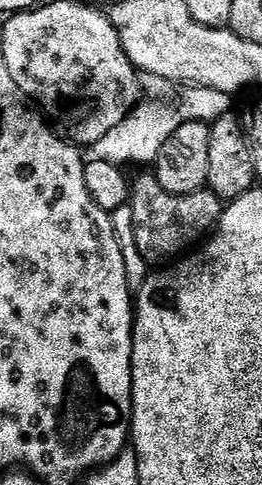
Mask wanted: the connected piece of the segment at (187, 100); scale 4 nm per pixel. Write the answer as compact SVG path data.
M155 74L142 75L139 85L143 95L134 105L129 116L123 118L123 122L119 122L119 126L115 126L115 130L111 130L111 134L99 138L99 142L92 145L91 152L96 159L122 166L130 166L129 164L152 165L157 159L159 150L163 150L163 142L167 142L167 138L171 138L171 134L175 134L175 130L179 130L179 126L183 126L187 120L216 122L228 117L230 115L229 107L232 106L234 100L234 97L227 92L211 90L210 88L182 87L182 85L171 83L167 78L159 78Z

